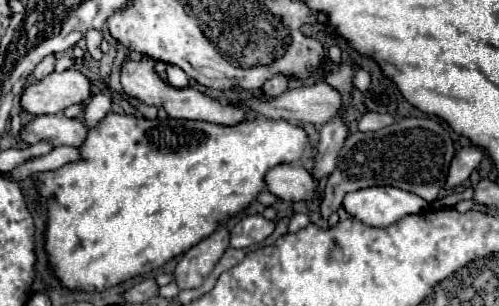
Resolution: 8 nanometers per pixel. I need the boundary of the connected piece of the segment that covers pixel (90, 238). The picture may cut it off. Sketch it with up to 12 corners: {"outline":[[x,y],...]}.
{"outline":[[107,114],[37,174],[71,290],[151,272],[299,162],[287,120]]}

